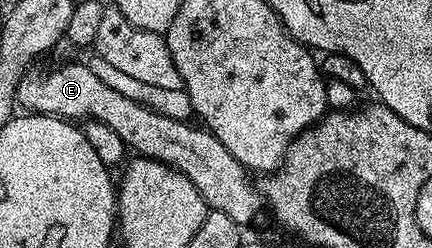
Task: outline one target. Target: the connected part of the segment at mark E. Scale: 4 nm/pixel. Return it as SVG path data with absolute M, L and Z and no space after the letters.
M87 63L60 64L57 68L52 68L49 72L42 73L41 76L26 75L17 88L16 99L21 105L24 103L28 107L25 109L32 114L59 116L69 122L84 122L87 120L106 122L106 126L110 126L110 130L115 130L122 138L125 146L131 151L133 148L133 153L136 156L149 156L152 160L168 164L170 167L186 174L194 183L194 186L198 187L198 192L202 194L202 198L208 204L209 209L226 214L235 224L241 226L251 225L255 218L252 212L263 209L263 195L257 185L255 188L252 184L249 171L237 162L237 159L230 154L226 146L219 142L216 136L208 129L197 125L194 125L194 127L192 126L193 123L175 120L165 116L165 114L156 113L154 110L147 108L146 105L140 105L136 101L131 101L130 98L123 97L113 87L106 86L88 68Z

